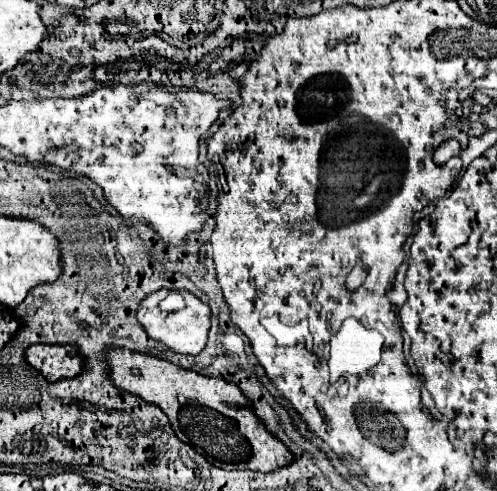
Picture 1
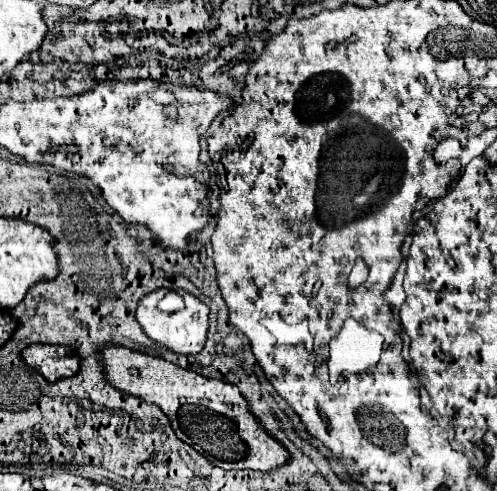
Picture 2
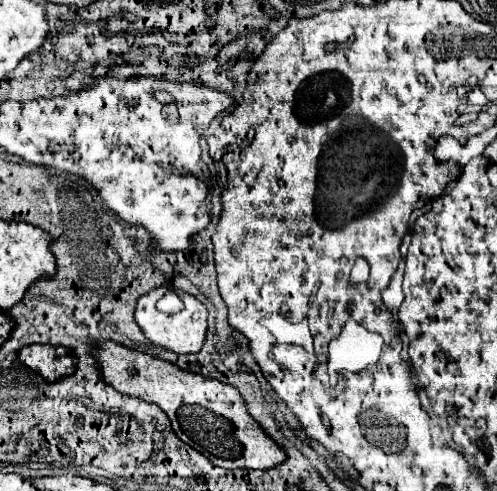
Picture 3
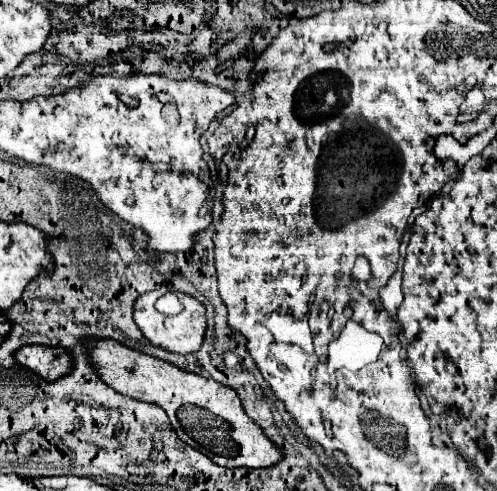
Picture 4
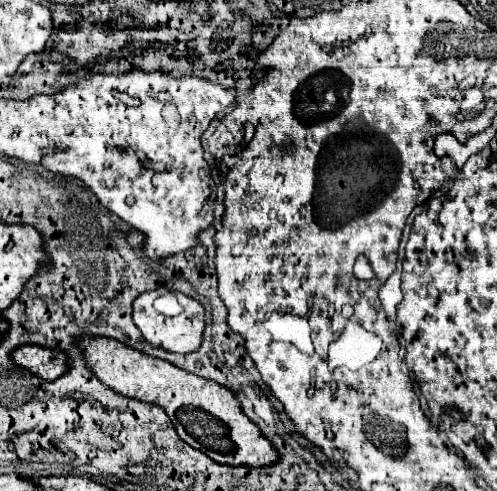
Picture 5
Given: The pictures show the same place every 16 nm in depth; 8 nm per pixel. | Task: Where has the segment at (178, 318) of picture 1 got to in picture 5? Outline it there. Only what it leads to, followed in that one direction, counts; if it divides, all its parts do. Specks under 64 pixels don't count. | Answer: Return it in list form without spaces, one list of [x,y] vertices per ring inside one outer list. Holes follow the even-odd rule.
[[[162,286],[160,290],[152,290],[152,292],[144,292],[140,294],[136,300],[134,300],[134,324],[140,328],[142,336],[146,342],[150,342],[152,346],[160,346],[168,352],[178,352],[178,354],[188,354],[188,352],[196,352],[202,344],[202,334],[204,334],[204,306],[190,298],[190,296],[184,296],[180,294],[180,304],[184,306],[182,314],[178,316],[164,316],[164,314],[158,314],[152,306],[152,302],[162,296],[166,292],[166,288]]]

